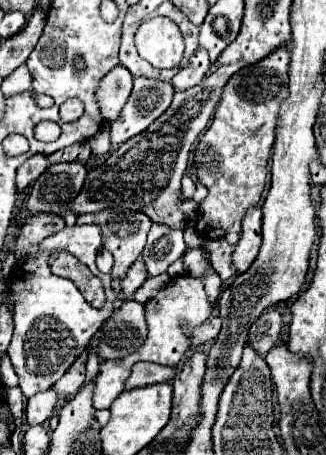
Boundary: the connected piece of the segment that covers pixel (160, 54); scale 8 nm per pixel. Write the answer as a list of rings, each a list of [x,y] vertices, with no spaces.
[[[169,18],[143,22],[135,34],[139,54],[157,68],[175,68],[183,56],[183,38]]]

